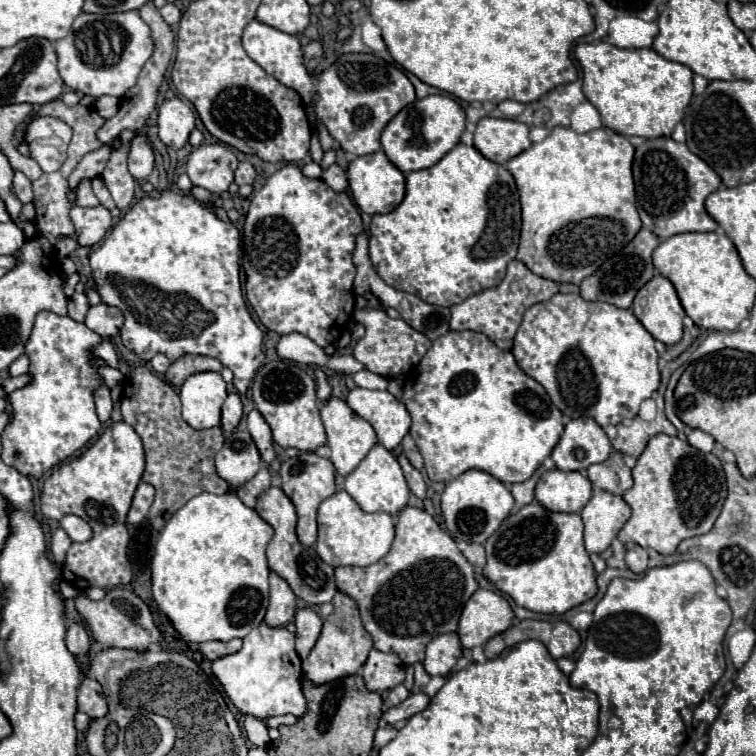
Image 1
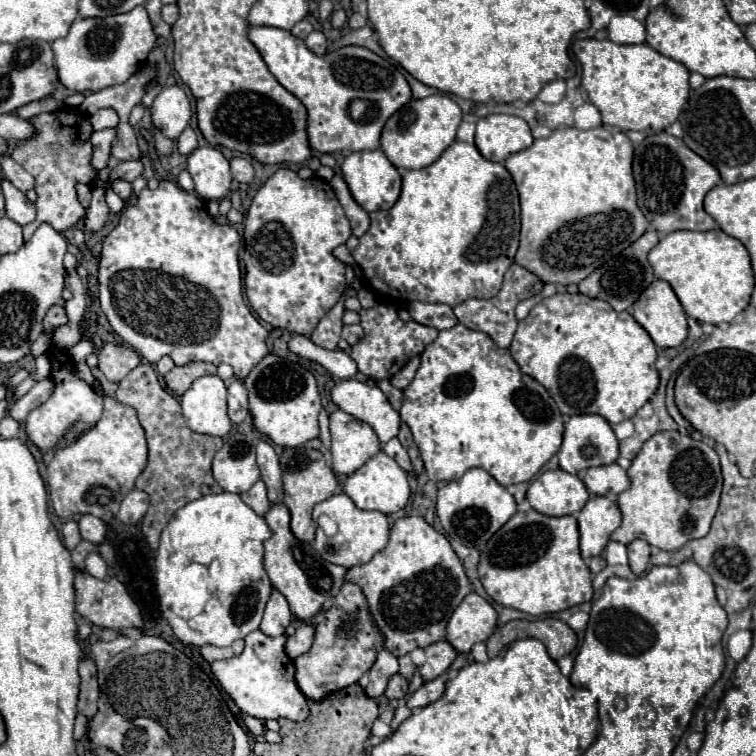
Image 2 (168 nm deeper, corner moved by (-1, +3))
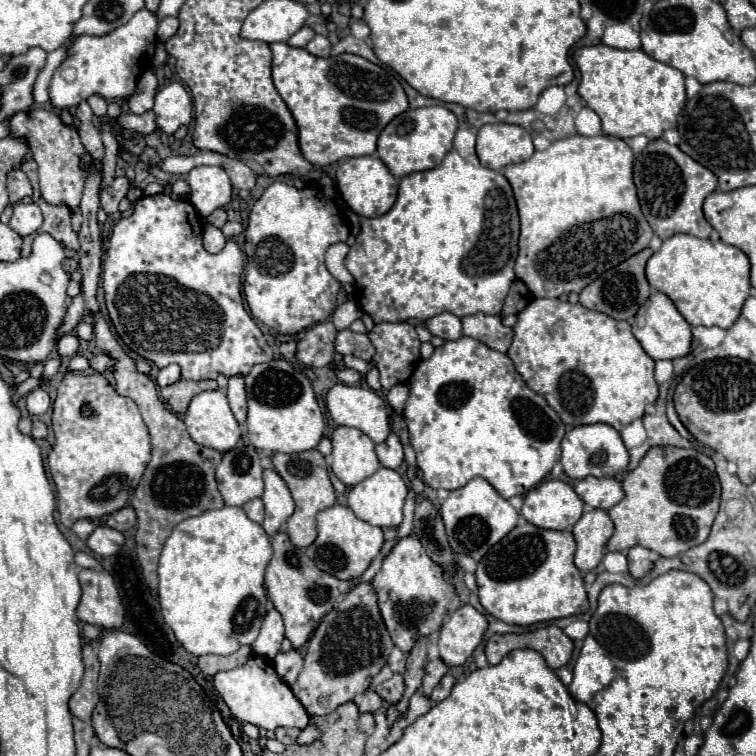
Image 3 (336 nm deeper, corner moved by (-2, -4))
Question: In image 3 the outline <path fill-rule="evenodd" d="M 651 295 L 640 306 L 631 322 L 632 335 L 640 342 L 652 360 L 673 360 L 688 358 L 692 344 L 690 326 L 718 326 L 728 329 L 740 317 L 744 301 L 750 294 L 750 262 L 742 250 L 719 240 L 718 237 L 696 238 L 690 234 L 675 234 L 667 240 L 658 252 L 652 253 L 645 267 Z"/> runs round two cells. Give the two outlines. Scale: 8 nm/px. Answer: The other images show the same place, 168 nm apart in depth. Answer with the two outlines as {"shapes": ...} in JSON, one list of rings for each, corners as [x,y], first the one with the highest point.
{"shapes":[[[[675,234],[658,252],[652,253],[645,267],[648,285],[653,291],[663,292],[672,300],[678,312],[690,326],[718,326],[728,329],[740,317],[744,301],[750,294],[750,262],[742,250],[719,240],[718,237],[696,238],[690,234]]],[[[651,291],[650,297],[640,306],[631,322],[631,332],[652,360],[673,360],[676,362],[682,356],[685,359],[688,358],[692,344],[690,324],[684,320],[672,300],[663,292]]]]}

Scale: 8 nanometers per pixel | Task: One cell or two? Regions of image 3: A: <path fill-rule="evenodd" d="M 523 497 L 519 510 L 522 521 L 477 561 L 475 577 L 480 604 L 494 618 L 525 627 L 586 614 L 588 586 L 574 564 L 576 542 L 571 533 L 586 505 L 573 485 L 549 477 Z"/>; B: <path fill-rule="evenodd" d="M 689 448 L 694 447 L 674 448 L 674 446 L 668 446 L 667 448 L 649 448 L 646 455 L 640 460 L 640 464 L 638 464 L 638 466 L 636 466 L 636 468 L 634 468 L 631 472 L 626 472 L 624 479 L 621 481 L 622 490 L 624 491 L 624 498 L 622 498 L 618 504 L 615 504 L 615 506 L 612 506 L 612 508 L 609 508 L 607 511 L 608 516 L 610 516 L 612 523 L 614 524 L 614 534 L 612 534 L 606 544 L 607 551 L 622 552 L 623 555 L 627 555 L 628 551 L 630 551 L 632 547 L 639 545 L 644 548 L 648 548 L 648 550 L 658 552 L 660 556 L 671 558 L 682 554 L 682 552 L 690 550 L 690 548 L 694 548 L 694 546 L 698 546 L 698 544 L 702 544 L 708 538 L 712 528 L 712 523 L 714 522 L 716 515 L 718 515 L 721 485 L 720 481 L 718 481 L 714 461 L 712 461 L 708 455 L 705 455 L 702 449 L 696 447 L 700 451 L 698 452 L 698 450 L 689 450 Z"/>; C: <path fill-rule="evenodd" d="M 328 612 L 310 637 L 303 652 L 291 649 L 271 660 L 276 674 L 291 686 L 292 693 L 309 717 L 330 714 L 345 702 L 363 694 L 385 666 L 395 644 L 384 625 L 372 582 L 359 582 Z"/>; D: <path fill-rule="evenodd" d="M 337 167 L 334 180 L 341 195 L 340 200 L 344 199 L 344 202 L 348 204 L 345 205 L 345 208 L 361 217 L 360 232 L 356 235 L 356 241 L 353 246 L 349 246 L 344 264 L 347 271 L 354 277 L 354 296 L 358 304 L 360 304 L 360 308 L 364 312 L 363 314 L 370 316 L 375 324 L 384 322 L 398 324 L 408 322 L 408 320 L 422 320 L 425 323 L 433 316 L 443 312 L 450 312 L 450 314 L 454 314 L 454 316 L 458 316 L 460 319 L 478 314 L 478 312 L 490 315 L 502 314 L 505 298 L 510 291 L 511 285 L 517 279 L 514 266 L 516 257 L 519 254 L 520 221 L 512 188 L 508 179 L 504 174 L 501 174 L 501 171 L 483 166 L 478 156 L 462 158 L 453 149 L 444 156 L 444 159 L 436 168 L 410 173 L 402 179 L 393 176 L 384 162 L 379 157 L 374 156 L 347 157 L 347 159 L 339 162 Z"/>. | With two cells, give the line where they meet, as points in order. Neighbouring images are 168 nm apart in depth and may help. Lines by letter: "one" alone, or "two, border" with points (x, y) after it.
A: two, border (522, 520), (524, 519), (545, 529), (568, 529), (570, 531)
B: one
C: two, border (303, 651), (302, 666), (292, 686)
D: two, border (399, 179), (397, 195), (393, 204), (380, 215), (363, 217), (361, 219)

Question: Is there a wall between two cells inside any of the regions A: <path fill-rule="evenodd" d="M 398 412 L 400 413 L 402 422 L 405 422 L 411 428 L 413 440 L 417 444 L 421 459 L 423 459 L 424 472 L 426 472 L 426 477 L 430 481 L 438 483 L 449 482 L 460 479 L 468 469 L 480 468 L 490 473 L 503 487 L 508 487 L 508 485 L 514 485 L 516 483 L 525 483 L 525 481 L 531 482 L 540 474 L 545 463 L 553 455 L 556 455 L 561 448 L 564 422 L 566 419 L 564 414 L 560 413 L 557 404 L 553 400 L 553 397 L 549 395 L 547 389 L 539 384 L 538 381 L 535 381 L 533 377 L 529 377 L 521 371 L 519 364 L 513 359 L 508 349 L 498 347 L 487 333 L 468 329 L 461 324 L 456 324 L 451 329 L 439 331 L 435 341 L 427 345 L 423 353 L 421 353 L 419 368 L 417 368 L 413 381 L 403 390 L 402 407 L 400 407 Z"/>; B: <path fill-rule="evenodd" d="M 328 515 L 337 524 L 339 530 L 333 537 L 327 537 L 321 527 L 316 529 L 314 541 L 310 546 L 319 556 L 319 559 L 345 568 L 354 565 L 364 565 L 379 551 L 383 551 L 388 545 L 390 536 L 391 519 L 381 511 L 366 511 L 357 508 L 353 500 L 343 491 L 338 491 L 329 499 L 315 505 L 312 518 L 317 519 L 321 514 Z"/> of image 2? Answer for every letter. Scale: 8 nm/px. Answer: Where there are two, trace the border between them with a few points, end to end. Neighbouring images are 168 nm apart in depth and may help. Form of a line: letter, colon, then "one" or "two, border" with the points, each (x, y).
A: one
B: one

